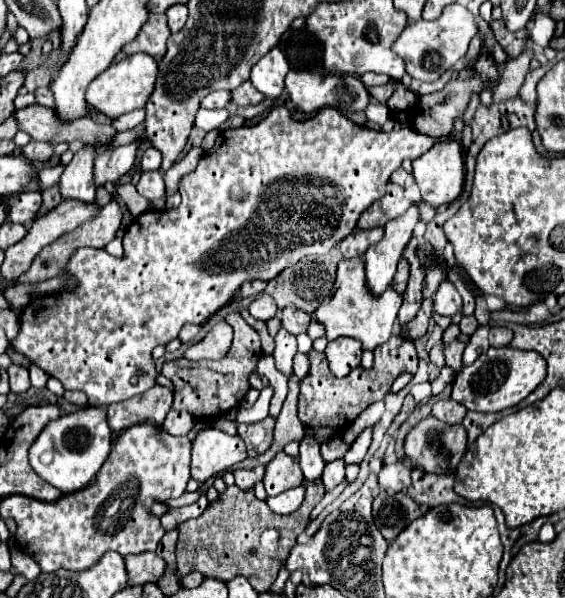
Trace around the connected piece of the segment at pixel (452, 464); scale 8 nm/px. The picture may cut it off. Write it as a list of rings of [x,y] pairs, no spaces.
[[[426,417],[408,433],[404,449],[406,449],[408,459],[416,467],[424,469],[426,473],[436,473],[436,475],[444,475],[444,473],[450,473],[450,471],[456,473],[458,463],[462,461],[462,457],[466,453],[466,431],[464,431],[462,425],[448,427],[446,423],[440,423],[438,419]]]

